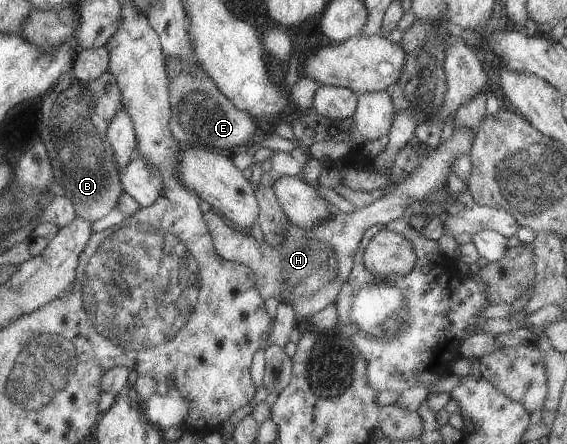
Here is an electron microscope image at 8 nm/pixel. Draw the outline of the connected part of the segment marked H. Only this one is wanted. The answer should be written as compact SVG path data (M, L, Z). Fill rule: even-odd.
M456 127L452 135L439 143L424 161L416 165L416 169L406 175L406 179L390 184L384 195L366 207L356 208L352 212L343 213L335 207L331 211L331 219L315 226L312 230L290 227L280 248L272 248L267 243L256 243L248 233L242 233L229 225L213 209L204 213L209 234L216 251L224 260L240 263L254 271L258 279L256 290L264 299L275 298L275 302L290 304L298 319L310 319L318 311L325 309L338 298L342 285L347 281L353 267L353 256L363 232L377 224L386 224L402 217L408 205L416 205L424 201L430 193L446 187L446 177L451 171L454 157L469 153L475 133L466 127Z

